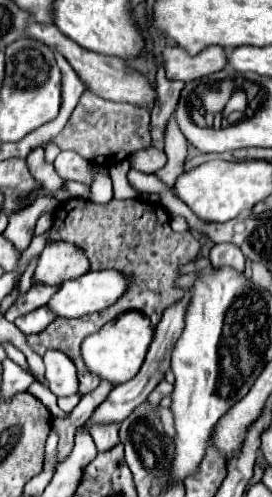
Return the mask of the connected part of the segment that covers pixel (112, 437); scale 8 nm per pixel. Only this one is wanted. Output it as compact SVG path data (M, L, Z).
M96 423L92 425L92 439L96 443L96 449L98 451L106 451L106 449L112 449L114 445L120 443L120 437L118 437L118 429L120 429L120 423Z

